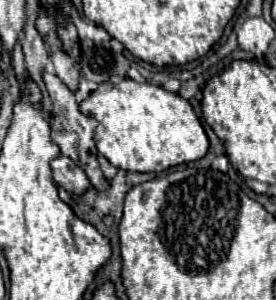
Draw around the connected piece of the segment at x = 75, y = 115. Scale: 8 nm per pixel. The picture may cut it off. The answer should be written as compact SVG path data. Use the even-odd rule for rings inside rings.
M44 73L44 83L46 83L46 89L48 89L50 99L52 99L52 105L54 105L54 109L52 109L54 121L52 121L52 135L50 135L52 143L58 145L58 149L60 149L62 155L70 157L78 167L84 169L84 173L88 175L88 179L90 179L90 183L92 183L94 189L106 191L110 183L108 183L108 179L102 175L102 169L100 169L98 159L96 159L98 155L96 155L96 143L94 143L94 129L96 129L94 121L92 121L90 117L86 117L86 115L78 109L78 103L76 103L76 99L74 99L74 93L72 93L56 75Z

